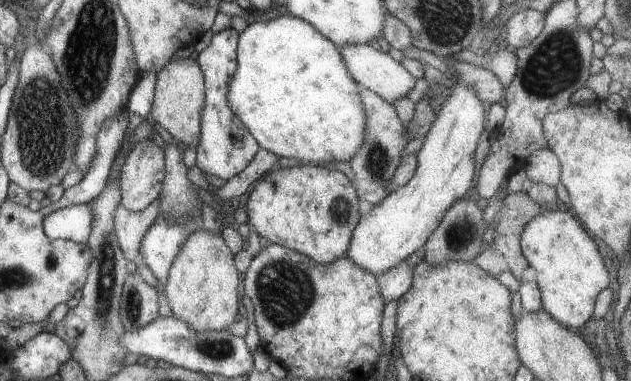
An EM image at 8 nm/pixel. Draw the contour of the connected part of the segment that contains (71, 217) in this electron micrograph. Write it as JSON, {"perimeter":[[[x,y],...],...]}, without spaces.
{"perimeter":[[[88,203],[73,204],[43,217],[42,230],[50,240],[59,238],[82,244],[86,243],[90,234],[92,219]]]}

